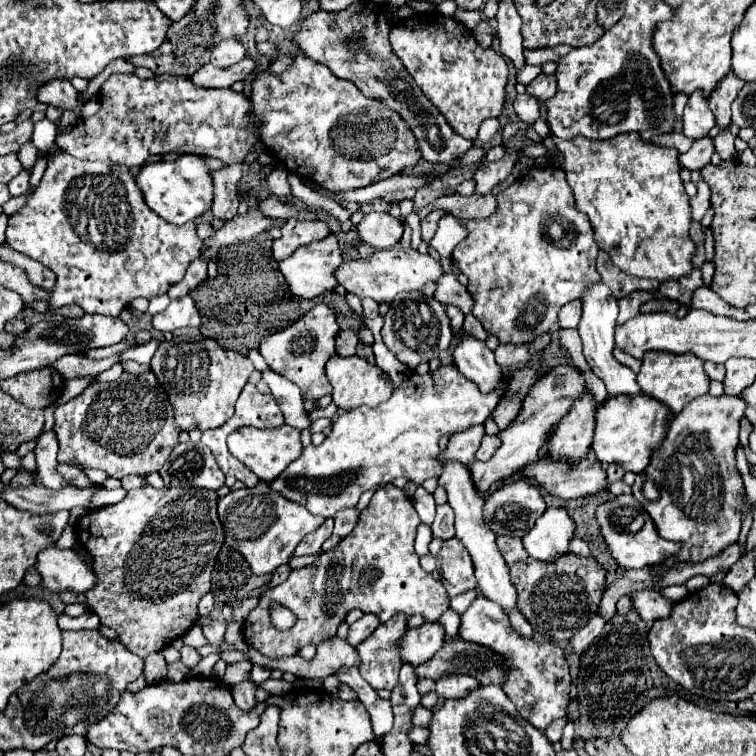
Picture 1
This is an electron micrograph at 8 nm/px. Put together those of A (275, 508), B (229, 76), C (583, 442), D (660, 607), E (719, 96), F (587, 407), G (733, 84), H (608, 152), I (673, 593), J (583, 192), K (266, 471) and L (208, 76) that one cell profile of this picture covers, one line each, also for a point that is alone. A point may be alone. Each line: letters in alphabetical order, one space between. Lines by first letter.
A
B L
C F
D
E G
H J
I
K

